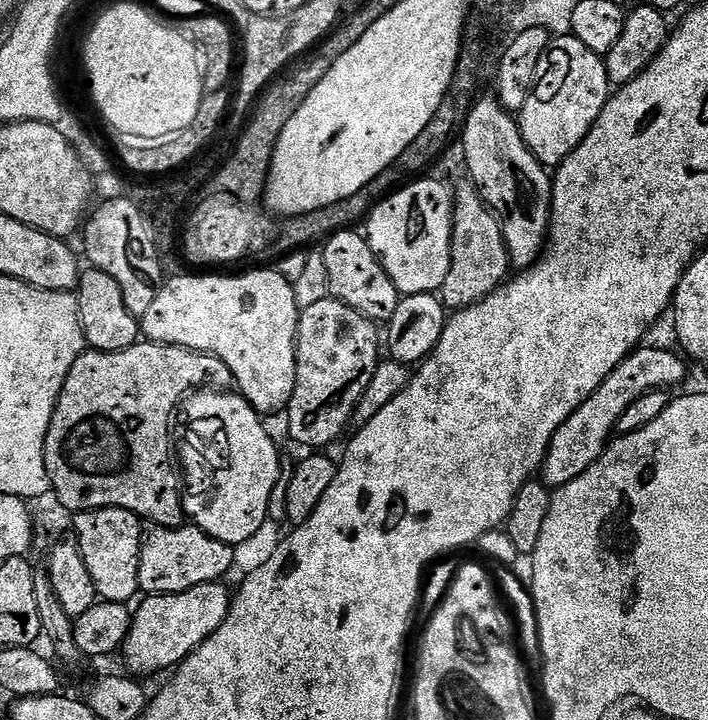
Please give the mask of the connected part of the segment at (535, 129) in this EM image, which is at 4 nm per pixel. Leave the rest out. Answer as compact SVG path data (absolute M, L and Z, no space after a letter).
M574 35L555 37L542 54L542 62L538 62L530 98L518 114L520 133L534 158L545 166L559 166L590 134L609 95L604 56L582 46Z

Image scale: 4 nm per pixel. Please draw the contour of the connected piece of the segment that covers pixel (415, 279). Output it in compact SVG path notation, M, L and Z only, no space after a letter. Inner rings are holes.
M416 178L403 186L397 187L393 196L385 195L369 211L366 217L366 235L370 250L378 258L382 270L390 274L390 282L399 290L401 297L414 294L439 293L442 282L446 282L446 274L450 274L450 258L452 257L452 213L454 211L454 192L440 180L424 180Z

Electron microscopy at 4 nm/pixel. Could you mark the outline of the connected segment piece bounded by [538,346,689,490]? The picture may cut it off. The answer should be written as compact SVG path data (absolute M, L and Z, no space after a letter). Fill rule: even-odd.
M637 347L631 354L621 362L612 373L604 379L602 386L558 426L554 438L544 455L544 463L538 469L538 476L543 483L547 484L549 489L566 488L574 478L586 474L594 462L600 460L600 455L608 447L616 432L616 423L626 410L642 394L650 394L661 390L672 390L675 384L680 384L687 374L689 365L686 363L683 355L675 356L672 352L667 352L664 348L644 348Z

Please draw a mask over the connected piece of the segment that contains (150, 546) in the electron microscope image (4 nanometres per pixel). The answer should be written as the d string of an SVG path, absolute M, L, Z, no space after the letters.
M148 524L140 538L140 592L150 596L173 596L194 586L223 581L236 560L236 552L233 545L218 542L218 538L195 526L163 528Z

